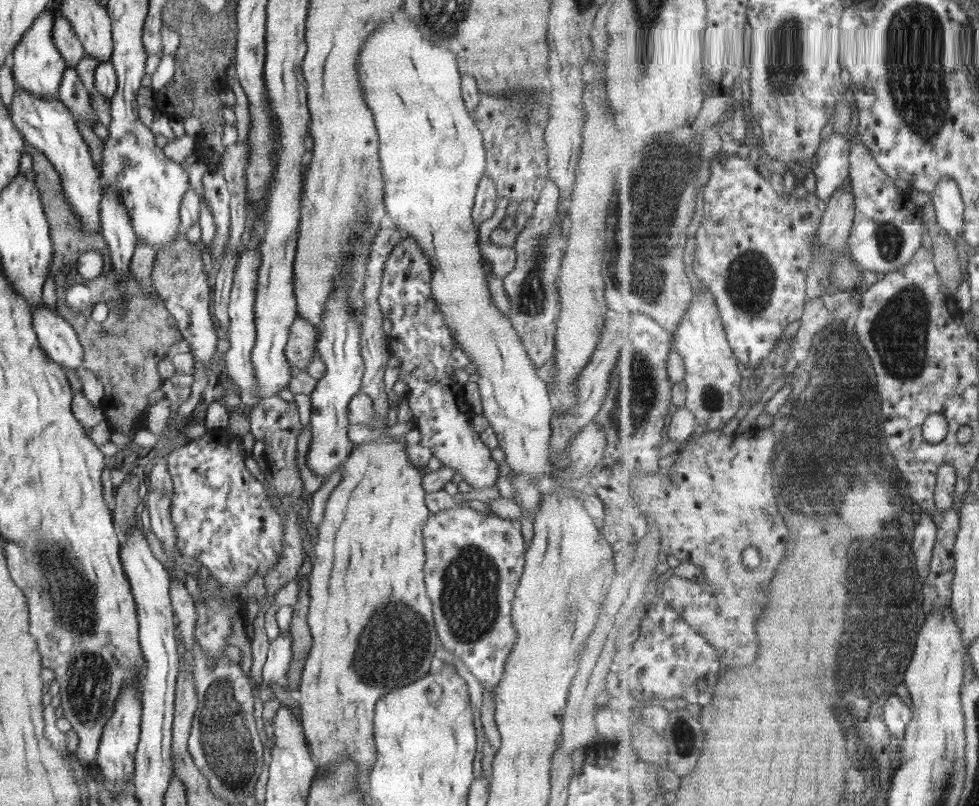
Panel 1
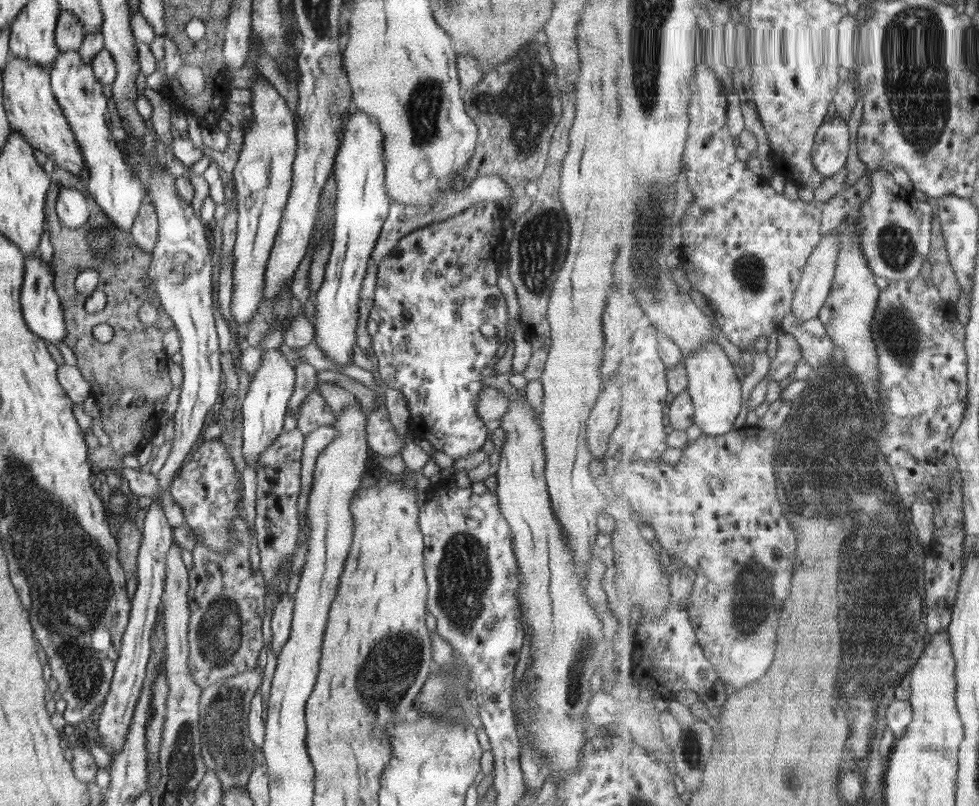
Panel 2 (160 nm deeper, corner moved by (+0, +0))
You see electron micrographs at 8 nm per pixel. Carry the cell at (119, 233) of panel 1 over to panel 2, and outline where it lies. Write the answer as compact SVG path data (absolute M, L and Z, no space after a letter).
M60 51L60 56L56 56L48 72L53 96L69 122L70 130L86 162L89 172L88 190L92 198L117 227L130 233L146 195L145 188L141 180L133 175L133 167L112 135L111 112L108 111L108 98L104 96L103 86L98 84L91 65L80 58L79 52Z

